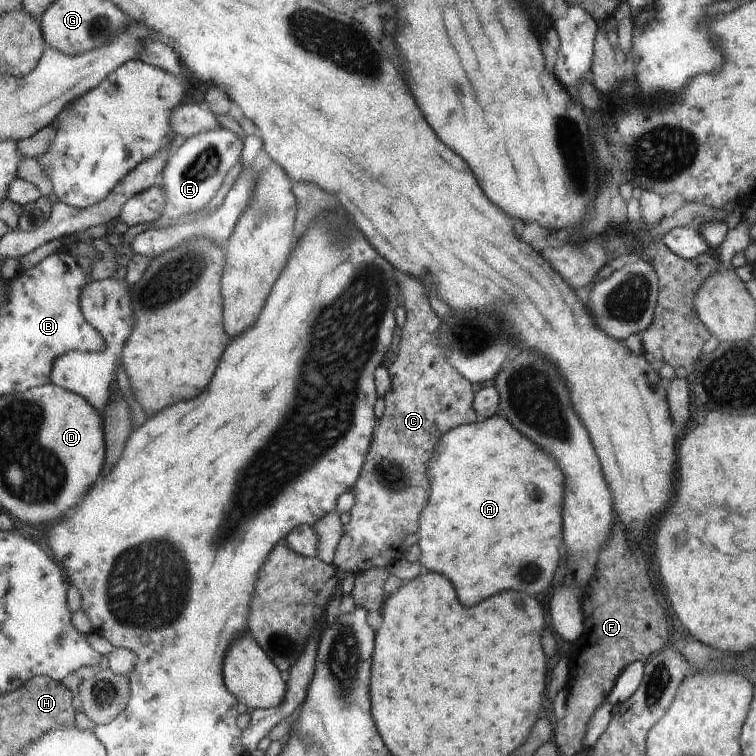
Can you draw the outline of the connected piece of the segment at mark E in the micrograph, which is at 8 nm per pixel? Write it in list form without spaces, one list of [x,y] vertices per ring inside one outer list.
[[[223,126],[186,139],[164,168],[161,185],[165,187],[167,193],[166,209],[164,215],[155,223],[161,226],[167,224],[173,226],[175,220],[181,218],[183,214],[190,216],[192,213],[203,211],[223,186],[229,170],[240,163],[241,152],[243,152],[243,139]]]

